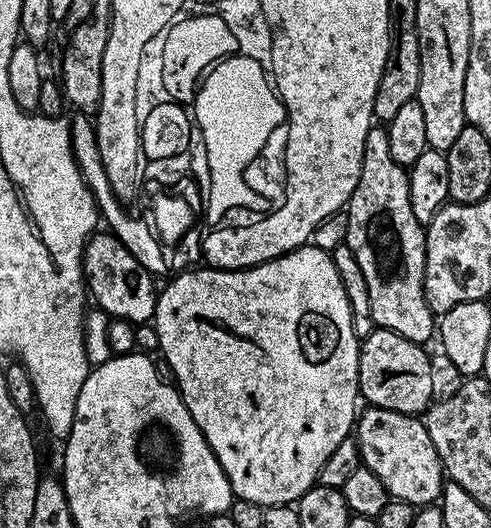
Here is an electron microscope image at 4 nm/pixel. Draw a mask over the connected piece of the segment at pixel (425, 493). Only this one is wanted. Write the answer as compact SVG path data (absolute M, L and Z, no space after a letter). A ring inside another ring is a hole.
M368 407L359 414L354 426L356 446L360 449L360 460L382 479L389 498L405 501L417 507L441 500L446 484L444 464L430 443L423 420L410 413L399 413L389 409Z

